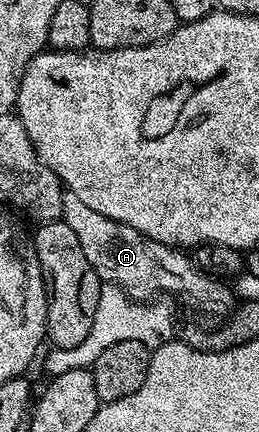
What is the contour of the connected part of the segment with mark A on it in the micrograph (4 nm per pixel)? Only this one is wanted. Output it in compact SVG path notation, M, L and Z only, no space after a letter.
M65 191L62 195L62 211L61 217L67 223L67 227L71 227L71 231L75 231L75 236L79 239L79 247L83 247L83 255L87 255L87 263L91 263L91 267L95 267L95 271L101 277L102 282L108 283L110 285L118 285L123 292L128 293L130 297L134 299L144 298L146 295L145 289L149 293L149 295L170 295L176 297L175 295L183 295L189 301L189 305L191 308L195 309L199 313L203 313L205 315L213 315L215 317L221 317L217 319L226 318L234 308L235 305L235 295L232 290L227 285L223 285L224 283L220 278L216 276L212 276L200 270L194 263L194 260L187 254L187 256L183 255L182 250L172 249L170 246L164 245L163 243L159 243L158 241L153 241L150 237L144 237L139 231L135 231L131 227L127 227L123 223L119 223L115 219L107 219L107 215L99 215L99 211L91 211L91 207L87 207L87 203L82 203L79 199L79 195L75 195L74 193Z

